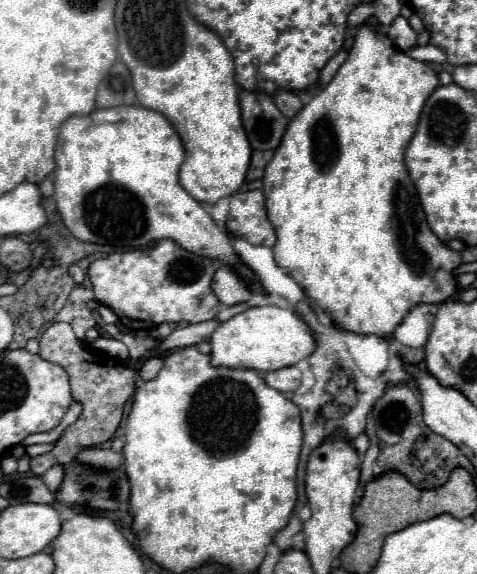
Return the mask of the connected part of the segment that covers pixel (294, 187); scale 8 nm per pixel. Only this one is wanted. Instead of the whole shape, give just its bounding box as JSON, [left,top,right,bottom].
[263,25,461,337]

